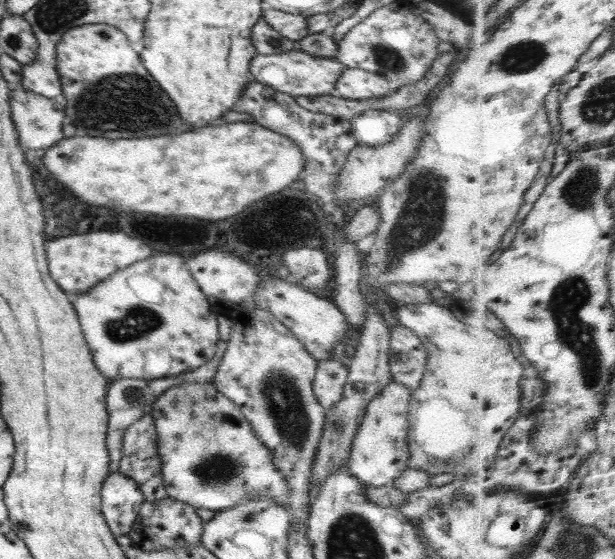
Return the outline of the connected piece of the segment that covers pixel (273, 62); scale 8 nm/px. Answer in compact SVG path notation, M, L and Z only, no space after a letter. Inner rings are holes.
M295 49L283 54L257 54L250 61L250 75L253 81L259 81L281 93L294 97L324 96L330 94L336 86L338 77L347 68L336 58L319 58L303 50Z

